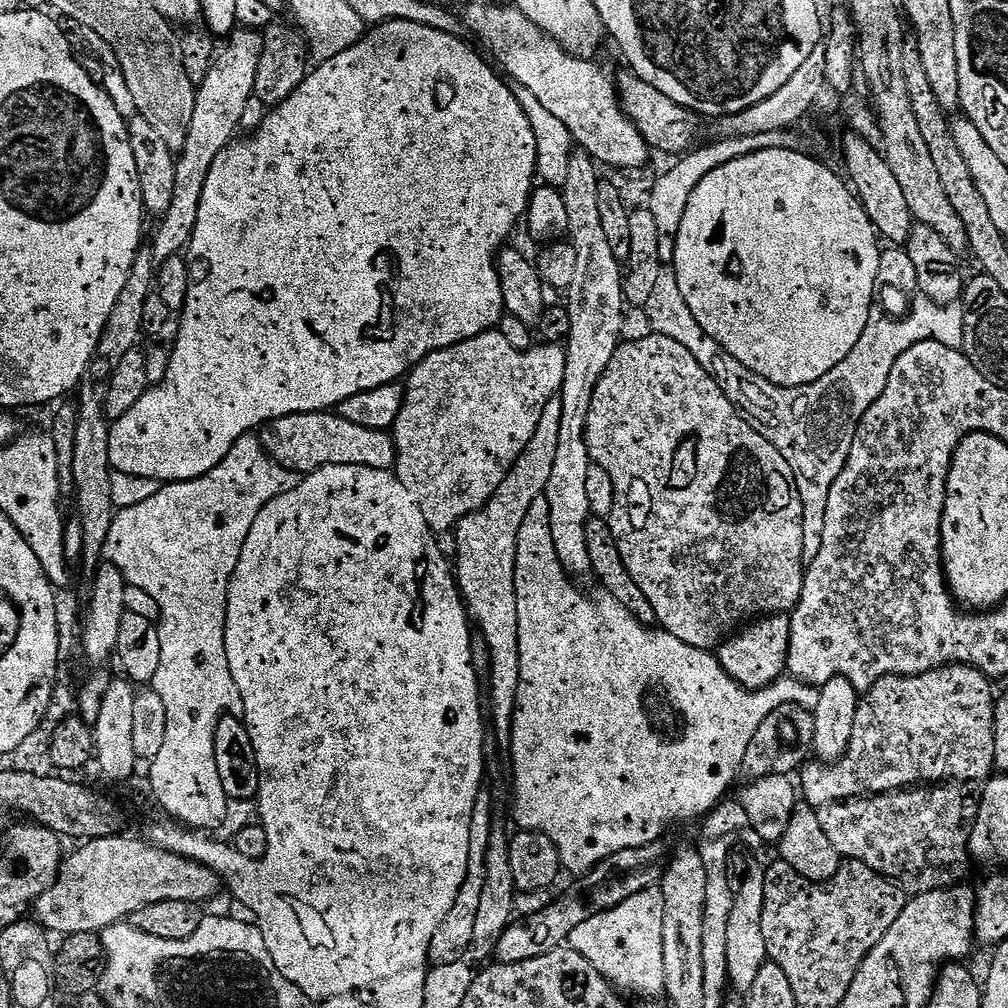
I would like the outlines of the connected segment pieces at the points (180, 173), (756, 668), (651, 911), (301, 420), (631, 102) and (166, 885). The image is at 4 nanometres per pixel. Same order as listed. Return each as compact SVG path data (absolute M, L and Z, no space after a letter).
M237 27L231 36L227 37L228 44L212 61L209 73L196 89L196 101L194 102L194 116L191 119L189 133L186 135L185 146L178 152L176 161L176 173L174 174L174 199L170 202L170 210L166 210L159 217L156 238L150 242L152 256L157 262L164 261L171 256L179 256L188 247L194 234L194 226L198 222L198 206L202 202L202 186L206 186L206 174L210 174L210 166L214 166L214 158L222 154L228 145L237 139L241 131L240 123L242 114L246 111L246 102L256 95L256 79L258 78L258 66L262 62L262 50L264 49L264 37L255 27Z
M773 614L757 619L728 637L718 649L720 665L734 682L742 687L755 690L775 684L785 675L790 650L791 619L784 614Z
M654 885L634 894L613 909L586 920L570 934L567 943L575 952L582 954L582 958L586 958L586 962L590 962L590 966L594 966L594 970L598 970L598 974L602 974L604 979L621 993L629 992L632 996L660 998L664 996L664 951L662 950L664 918L665 899L659 885Z
M332 410L290 414L271 420L269 424L259 429L258 435L264 443L264 451L268 457L282 467L290 469L291 472L301 474L317 472L322 466L370 466L374 470L389 470L396 462L396 443L392 440L391 431L358 426L357 423L347 421Z
M624 70L624 73L618 76L618 91L624 113L634 122L638 134L642 134L653 153L665 152L672 156L671 158L680 158L701 143L700 135L704 132L705 121L699 112L691 112L688 108L678 106L678 102L666 98L662 90L654 90L650 82L639 80L631 70Z
M129 834L107 836L90 840L79 845L76 853L69 855L61 863L60 872L55 882L36 899L34 905L35 919L41 928L49 933L60 932L61 937L82 934L83 932L103 933L112 924L127 921L142 906L150 902L194 902L200 904L208 900L216 891L222 888L221 879L214 870L200 865L185 856L167 852L164 848L157 848L147 839L135 840Z

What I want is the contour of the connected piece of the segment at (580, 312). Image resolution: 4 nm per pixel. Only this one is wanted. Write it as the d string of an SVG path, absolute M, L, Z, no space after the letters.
M576 150L570 158L570 171L562 191L566 202L566 215L570 221L567 239L572 244L578 263L575 264L574 282L566 291L566 307L570 314L570 334L566 341L566 378L562 382L558 398L562 402L562 422L558 426L558 451L554 457L554 470L550 470L550 482L543 496L550 502L550 534L554 537L554 550L558 550L558 558L562 566L573 577L581 578L592 572L589 547L586 546L586 528L593 514L590 502L586 498L586 470L592 459L586 446L586 418L590 418L590 402L594 402L594 390L598 390L598 382L606 374L606 366L616 357L616 349L622 343L620 335L624 332L624 272L622 262L614 258L614 250L606 238L602 227L602 213L598 211L598 190L602 177L598 173L598 165L589 152Z

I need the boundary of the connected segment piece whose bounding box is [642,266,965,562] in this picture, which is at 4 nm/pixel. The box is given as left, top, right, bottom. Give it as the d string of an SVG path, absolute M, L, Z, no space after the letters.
M661 267L658 282L650 294L650 302L646 302L642 310L643 315L648 315L648 324L652 327L649 329L657 336L674 338L674 342L686 346L686 350L690 350L690 354L698 358L702 370L706 370L706 374L710 374L714 382L718 382L728 401L748 421L749 426L758 430L758 434L762 434L762 438L766 438L766 442L770 442L778 450L778 454L782 454L782 458L790 462L790 470L794 470L798 494L802 498L802 550L805 561L811 562L818 558L818 550L822 550L822 530L826 530L826 502L830 502L830 486L834 486L838 474L842 474L850 458L850 446L854 446L854 434L858 434L858 426L866 410L870 410L870 406L878 402L882 390L886 390L886 382L890 382L890 370L894 370L894 362L898 362L898 358L902 358L902 354L906 354L910 346L918 346L918 342L927 340L937 340L942 342L942 346L951 348L964 347L965 309L959 303L937 304L921 295L917 295L915 299L905 320L895 320L894 317L887 316L880 306L873 307L866 322L866 330L862 330L862 338L858 338L858 346L854 346L854 350L850 350L850 354L846 354L846 358L842 358L842 362L838 362L838 366L834 366L830 374L822 374L818 382L810 382L797 388L783 388L774 382L766 382L766 378L754 374L754 370L746 370L746 366L742 366L738 358L730 358L730 354L726 354L726 350L722 350L722 346L718 346L718 342L714 342L714 338L710 338L710 334L706 334L702 326L698 326L698 318L690 314L690 306L686 306L686 298L682 298L682 290L678 287L675 268Z

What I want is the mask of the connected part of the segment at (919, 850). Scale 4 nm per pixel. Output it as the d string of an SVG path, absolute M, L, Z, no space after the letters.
M945 664L943 668L935 668L921 676L887 676L882 678L859 697L857 714L854 719L853 736L849 748L840 760L832 763L808 762L798 772L798 788L802 793L803 803L808 804L818 814L818 822L822 822L822 830L826 830L826 838L830 838L830 846L838 850L845 861L857 860L870 870L896 881L905 892L919 894L933 892L936 888L951 888L959 885L960 880L968 872L970 853L968 840L972 836L972 821L976 818L976 810L984 788L994 775L996 755L994 754L994 710L996 696L992 692L993 681L971 664Z

